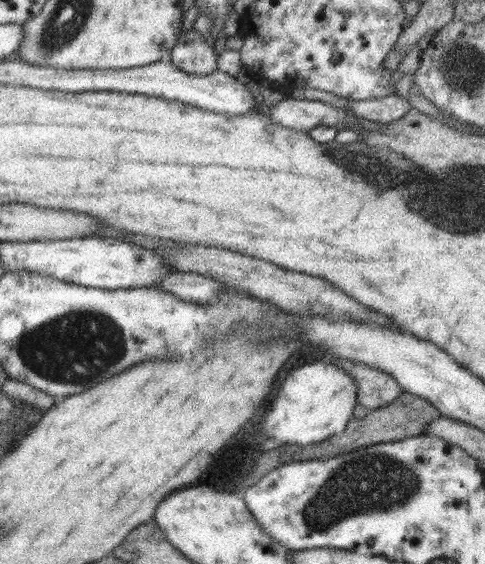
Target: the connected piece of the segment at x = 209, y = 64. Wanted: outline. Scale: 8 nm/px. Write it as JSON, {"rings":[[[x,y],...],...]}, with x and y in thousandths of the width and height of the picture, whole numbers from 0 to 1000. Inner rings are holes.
{"rings":[[[398,48],[390,55],[371,55],[346,108],[361,121],[400,135],[425,135],[445,122],[443,87],[427,80],[419,62]]]}

